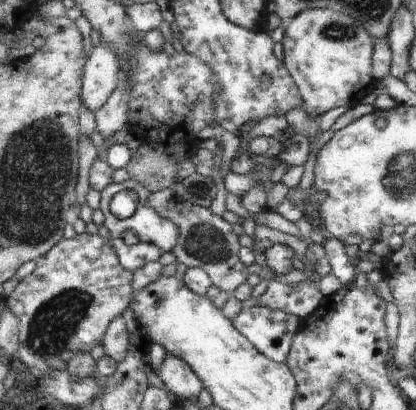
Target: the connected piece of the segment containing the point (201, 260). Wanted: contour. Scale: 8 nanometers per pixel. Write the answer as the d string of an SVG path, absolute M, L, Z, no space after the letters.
M168 189L151 193L148 206L156 210L162 218L172 220L180 229L178 244L172 250L175 260L189 268L203 268L212 278L213 284L230 295L238 286L248 282L248 266L238 256L242 244L230 222L214 214L210 208L177 199Z

